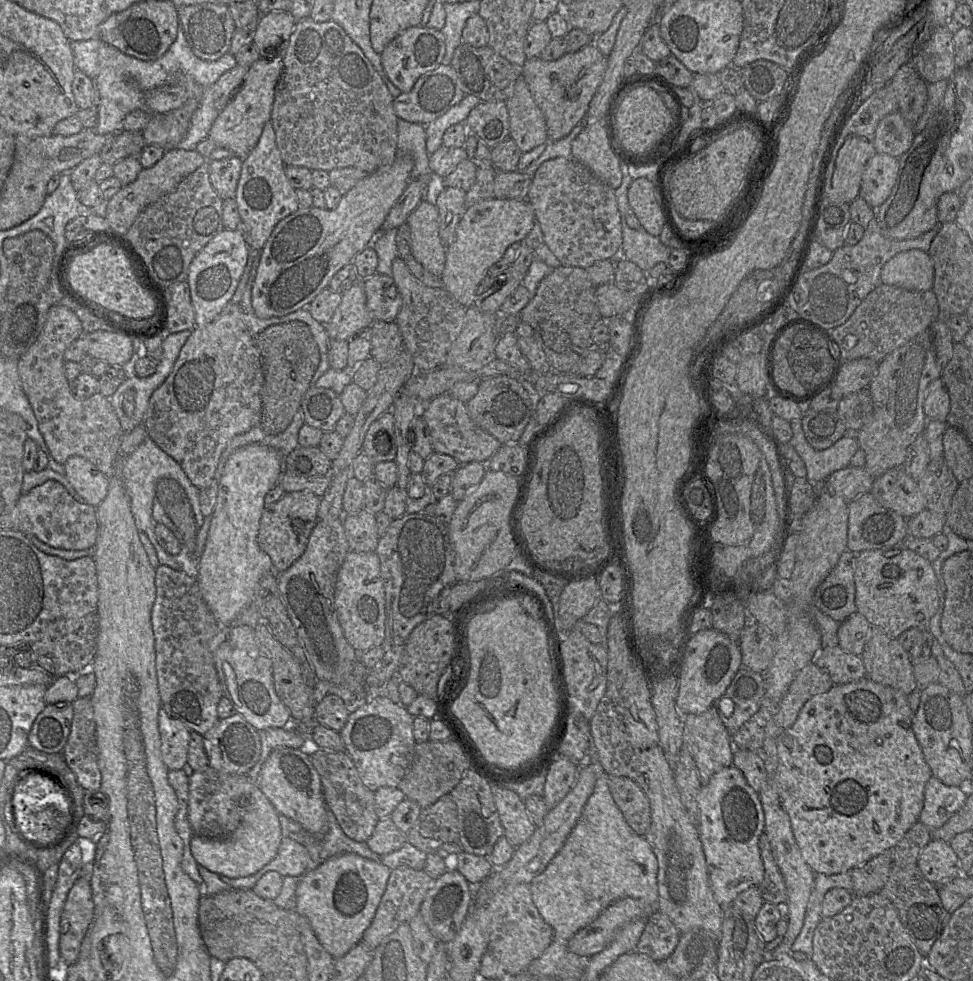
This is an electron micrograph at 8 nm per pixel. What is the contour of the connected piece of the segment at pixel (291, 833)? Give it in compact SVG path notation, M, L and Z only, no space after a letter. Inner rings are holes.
M328 809L327 830L321 834L306 831L296 821L279 814L281 825L281 842L275 857L256 873L242 878L228 878L220 875L220 880L233 889L252 890L257 881L267 872L276 871L282 877L293 876L301 878L306 873L316 869L326 860L344 853L355 853L364 858L380 862L380 855L370 850L366 842L357 842L349 838L340 827L334 814Z

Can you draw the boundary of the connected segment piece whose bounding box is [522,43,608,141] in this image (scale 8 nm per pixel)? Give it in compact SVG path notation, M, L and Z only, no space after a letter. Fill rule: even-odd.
M594 43L579 51L565 53L553 61L540 57L527 59L522 66L522 77L543 112L550 141L566 137L586 115L589 104L601 84L608 65L608 56Z

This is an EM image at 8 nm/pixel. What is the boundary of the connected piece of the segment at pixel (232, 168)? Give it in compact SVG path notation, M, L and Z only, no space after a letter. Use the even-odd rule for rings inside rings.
M237 156L221 160L208 160L210 182L223 200L235 199L242 162L243 159Z

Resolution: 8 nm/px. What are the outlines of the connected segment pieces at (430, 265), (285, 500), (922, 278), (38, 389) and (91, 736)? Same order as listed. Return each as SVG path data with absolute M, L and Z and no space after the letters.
M423 199L406 221L411 230L411 248L415 259L430 273L441 277L446 248L440 238L436 204Z
M310 490L285 492L280 500L266 506L260 519L257 542L269 555L278 574L288 569L305 551L311 532L318 521L321 498Z
M911 249L888 260L881 270L883 284L907 290L930 290L934 282L933 260L928 252Z
M52 305L47 314L44 327L35 342L18 360L18 372L23 390L32 406L38 428L42 434L54 460L65 464L71 456L81 456L94 464L108 479L116 472L116 460L120 455L120 444L123 430L117 414L110 403L109 398L100 392L87 399L77 398L71 389L71 383L65 375L64 353L69 345L83 335L82 323L79 317L68 307Z
M90 697L73 702L73 720L62 755L85 791L97 791L101 772L97 763L96 723Z

